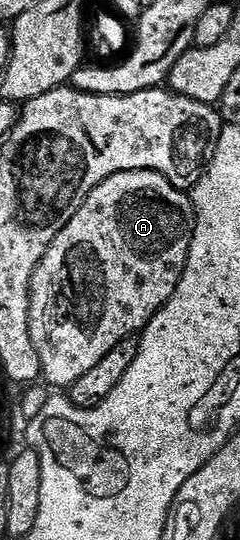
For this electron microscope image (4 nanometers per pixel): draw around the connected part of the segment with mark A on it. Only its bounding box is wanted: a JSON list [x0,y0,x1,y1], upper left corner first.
[29,171,195,389]

